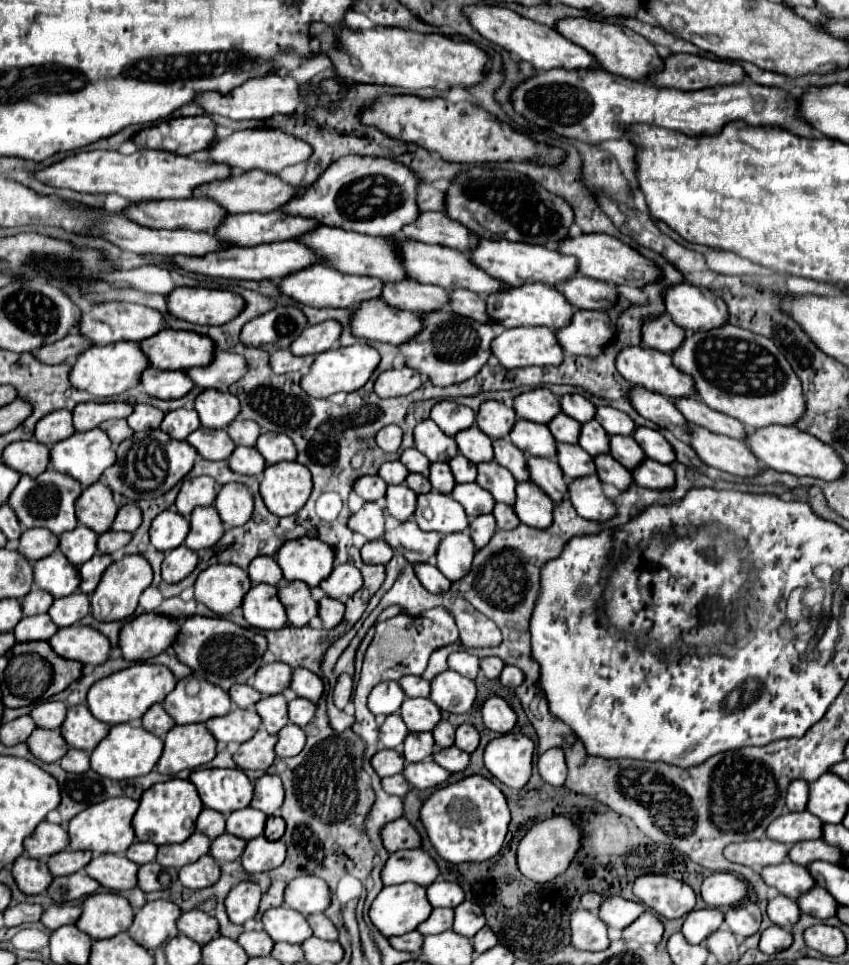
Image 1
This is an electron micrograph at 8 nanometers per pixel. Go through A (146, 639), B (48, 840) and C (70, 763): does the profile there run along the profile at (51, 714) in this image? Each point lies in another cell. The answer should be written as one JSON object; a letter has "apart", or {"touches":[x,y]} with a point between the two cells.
{"A":"apart","B":"apart","C":"apart"}

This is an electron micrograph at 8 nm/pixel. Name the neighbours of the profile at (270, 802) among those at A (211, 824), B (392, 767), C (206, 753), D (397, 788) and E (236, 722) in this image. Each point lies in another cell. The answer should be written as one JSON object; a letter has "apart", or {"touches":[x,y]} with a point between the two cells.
{"A":"apart","B":"apart","C":"apart","D":"apart","E":"apart"}

